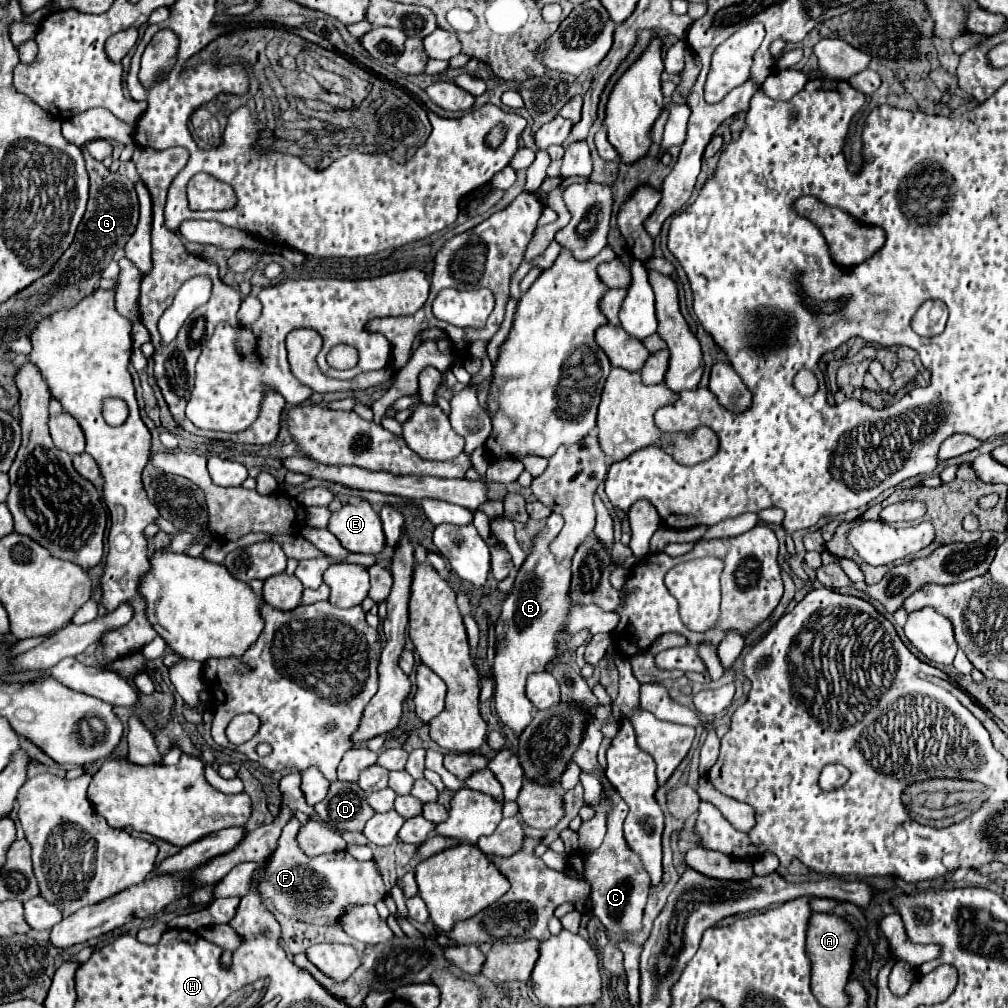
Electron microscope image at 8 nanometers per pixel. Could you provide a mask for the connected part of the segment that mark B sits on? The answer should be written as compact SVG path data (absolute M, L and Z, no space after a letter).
M550 514L546 518L546 526L538 534L534 548L526 556L526 562L522 564L514 588L504 600L502 614L498 618L498 624L494 628L496 634L496 656L494 656L494 706L500 722L510 728L516 736L530 724L532 716L532 704L528 702L524 694L524 684L528 674L546 670L546 664L554 658L556 650L556 634L560 630L578 632L582 628L588 628L590 634L598 632L614 632L620 616L614 612L602 612L598 606L574 606L568 598L568 586L570 586L570 562L554 562L554 556L548 550L548 544L556 534L562 530L562 516Z

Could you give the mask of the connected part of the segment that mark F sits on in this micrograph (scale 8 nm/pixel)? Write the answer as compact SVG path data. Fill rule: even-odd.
M292 818L280 838L276 850L270 854L266 864L258 862L242 862L236 868L232 868L226 878L222 878L216 884L214 896L216 898L230 898L238 896L244 898L250 890L258 892L262 898L268 898L278 912L292 920L300 920L306 924L318 924L318 926L338 926L340 916L348 912L348 906L362 906L362 904L376 904L384 900L386 886L382 882L382 876L376 870L376 864L370 862L358 862L348 852L332 852L332 854L320 854L320 856L308 856L298 846L298 830L300 824L296 818ZM262 866L264 874L258 884L254 884L254 872Z

